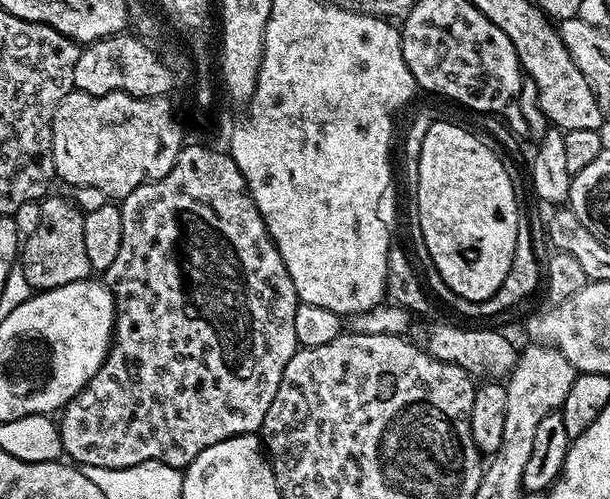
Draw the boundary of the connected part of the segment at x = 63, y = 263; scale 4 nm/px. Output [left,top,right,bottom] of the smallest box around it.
[20,197,91,291]

